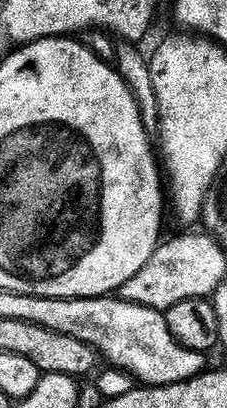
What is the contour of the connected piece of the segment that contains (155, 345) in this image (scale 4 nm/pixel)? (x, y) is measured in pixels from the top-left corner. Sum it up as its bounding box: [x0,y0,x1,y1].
[80,298,206,387]

